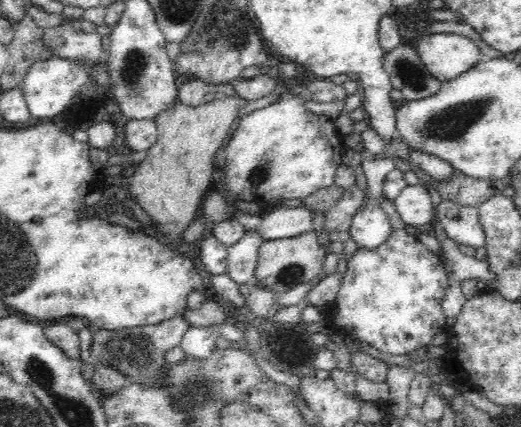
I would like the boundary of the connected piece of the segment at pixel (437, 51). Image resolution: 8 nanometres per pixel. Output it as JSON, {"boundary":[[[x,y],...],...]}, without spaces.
{"boundary":[[[455,33],[424,35],[415,49],[429,73],[442,84],[462,76],[483,58],[470,38]]]}

